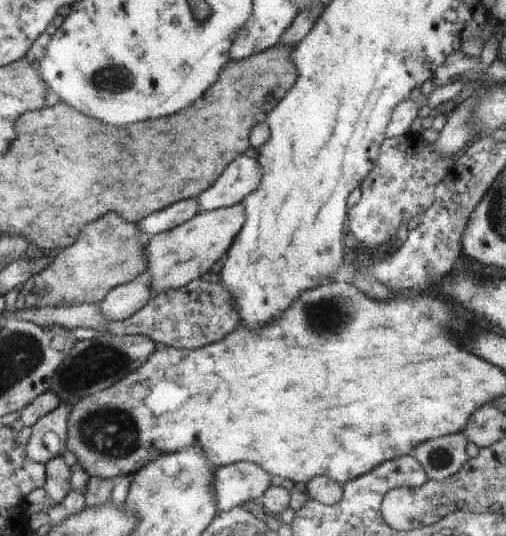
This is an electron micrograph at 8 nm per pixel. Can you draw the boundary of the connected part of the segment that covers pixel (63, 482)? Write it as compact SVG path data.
M62 456L52 458L44 466L46 466L46 484L43 488L46 491L46 498L52 505L58 505L64 501L70 490L70 467L66 465Z

